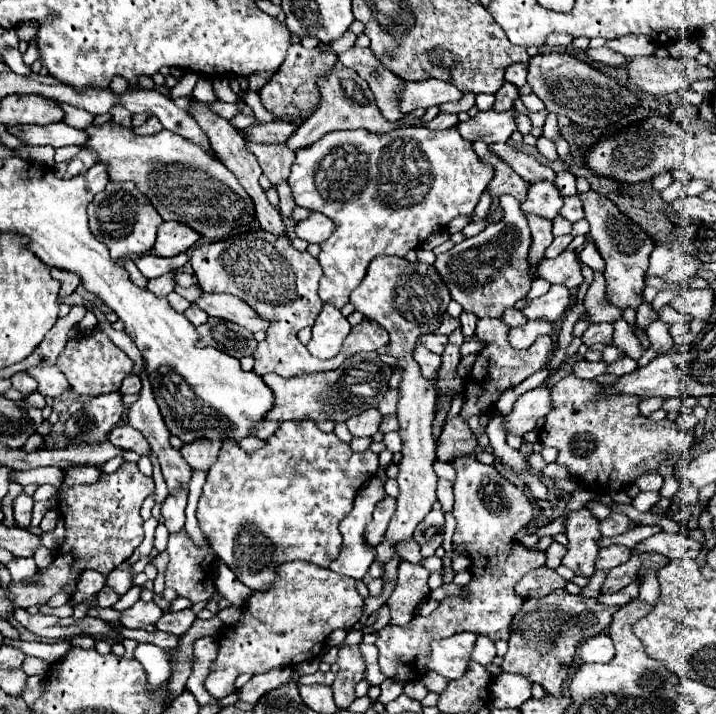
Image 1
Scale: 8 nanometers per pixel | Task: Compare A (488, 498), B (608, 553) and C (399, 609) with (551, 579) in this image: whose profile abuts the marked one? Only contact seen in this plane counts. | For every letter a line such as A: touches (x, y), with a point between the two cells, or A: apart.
A: touches (520, 579)
B: apart
C: apart

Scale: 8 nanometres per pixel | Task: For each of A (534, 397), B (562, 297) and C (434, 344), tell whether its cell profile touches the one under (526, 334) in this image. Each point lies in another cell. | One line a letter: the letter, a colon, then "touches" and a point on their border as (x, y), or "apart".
A: apart
B: touches (542, 319)
C: apart

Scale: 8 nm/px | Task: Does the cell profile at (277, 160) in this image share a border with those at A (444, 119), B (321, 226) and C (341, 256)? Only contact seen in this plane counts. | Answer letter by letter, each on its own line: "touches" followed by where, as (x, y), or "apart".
A: apart
B: apart
C: touches (291, 165)

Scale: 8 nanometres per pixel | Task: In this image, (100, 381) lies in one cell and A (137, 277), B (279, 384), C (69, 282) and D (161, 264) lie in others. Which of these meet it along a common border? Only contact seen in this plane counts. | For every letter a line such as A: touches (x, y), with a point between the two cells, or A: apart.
A: apart
B: apart
C: apart
D: apart

